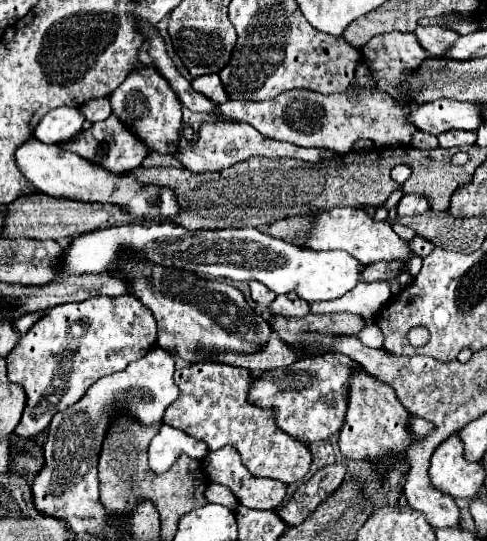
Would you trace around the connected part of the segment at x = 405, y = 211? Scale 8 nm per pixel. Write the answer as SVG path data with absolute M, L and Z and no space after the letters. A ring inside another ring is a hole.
M409 193L409 195L403 195L403 199L399 201L397 205L397 213L401 217L405 215L417 215L417 213L425 213L431 209L431 201L423 195L415 195L415 193Z

